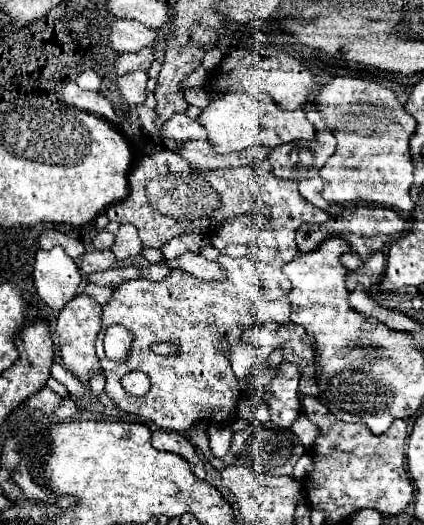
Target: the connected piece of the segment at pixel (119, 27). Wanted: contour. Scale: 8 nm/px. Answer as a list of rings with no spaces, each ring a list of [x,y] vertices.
[[[115,19],[111,25],[111,35],[109,35],[109,45],[117,53],[135,53],[143,47],[153,45],[157,39],[155,29],[143,27],[137,21],[127,21],[127,19]]]

